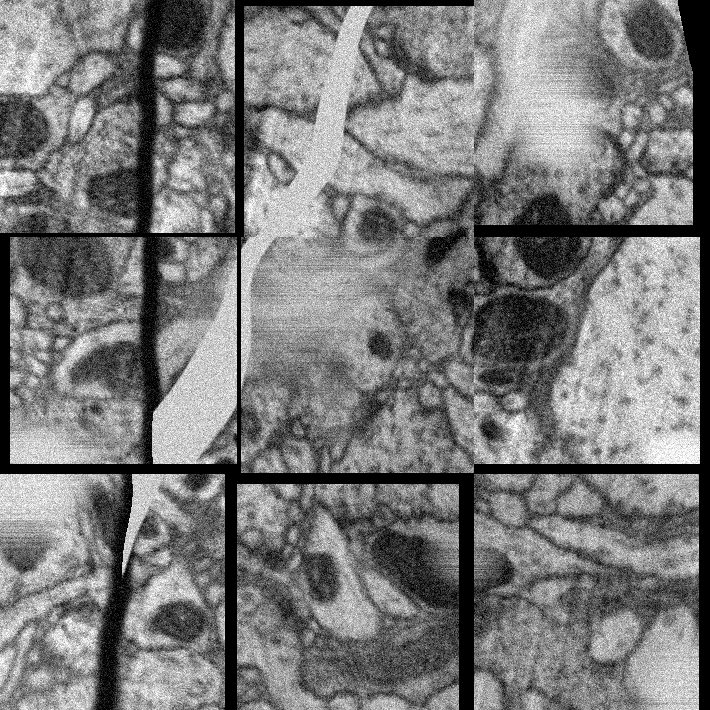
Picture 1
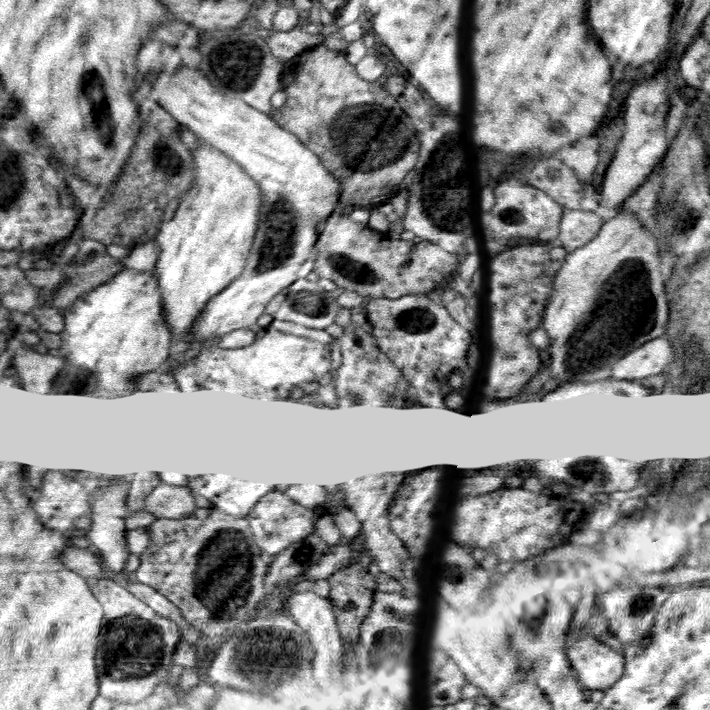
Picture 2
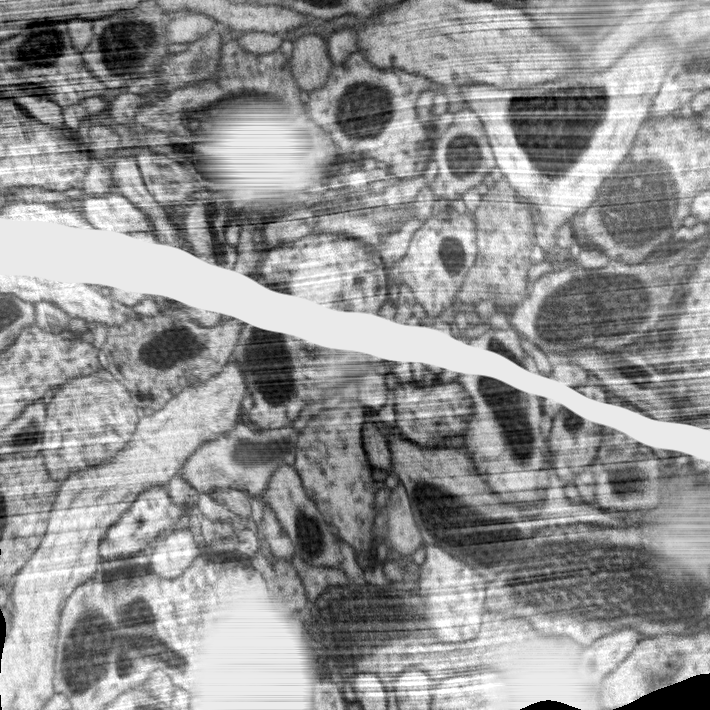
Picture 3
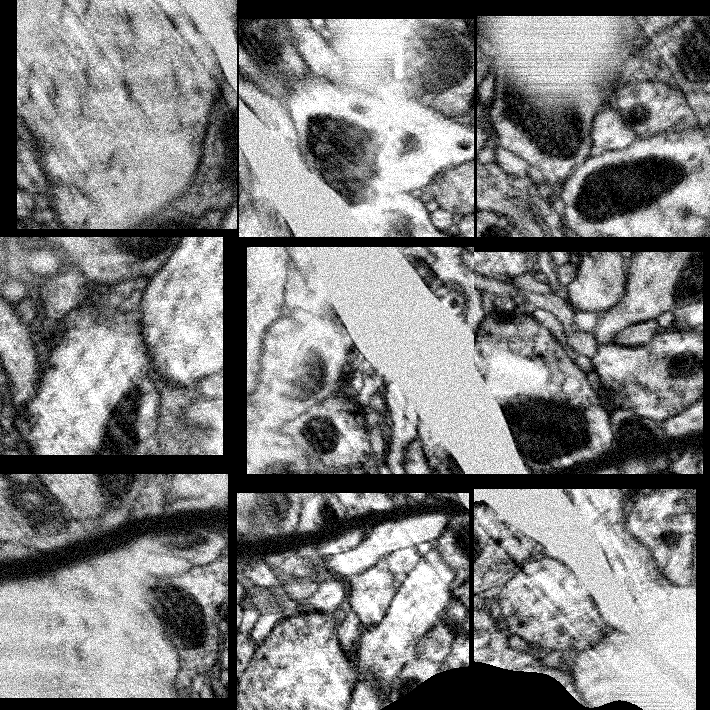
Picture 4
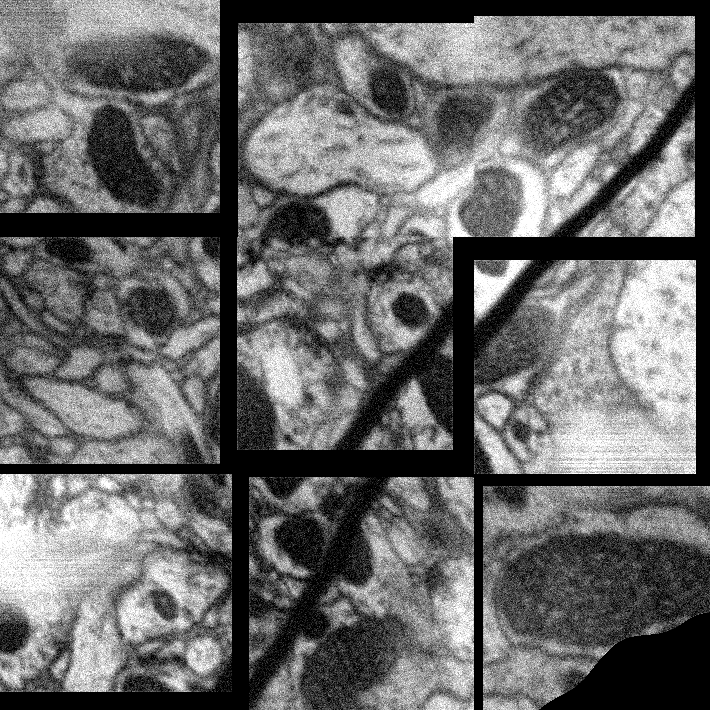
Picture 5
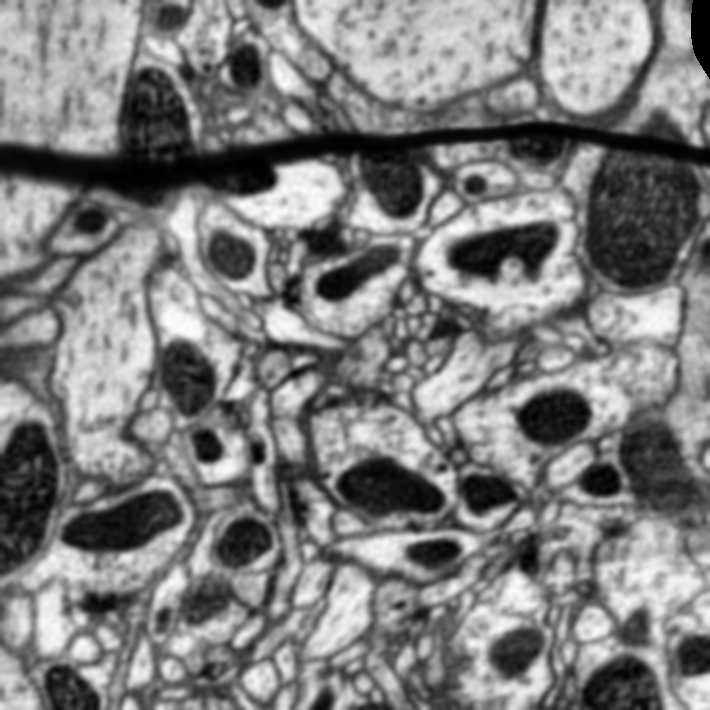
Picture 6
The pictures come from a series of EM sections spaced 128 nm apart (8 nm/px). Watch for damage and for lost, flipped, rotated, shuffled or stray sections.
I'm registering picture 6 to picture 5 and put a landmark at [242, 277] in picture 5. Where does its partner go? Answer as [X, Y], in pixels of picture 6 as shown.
[257, 438]

